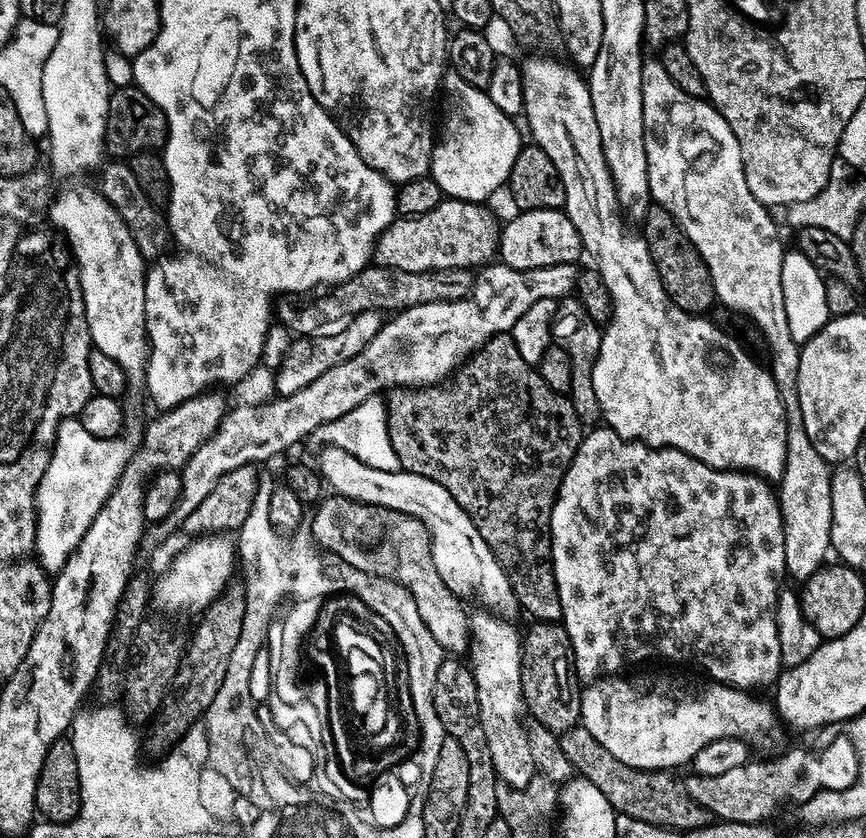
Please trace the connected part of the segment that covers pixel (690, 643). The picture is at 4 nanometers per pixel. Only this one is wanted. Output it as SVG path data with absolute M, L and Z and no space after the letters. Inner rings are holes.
M596 426L591 429L592 432L583 437L580 442L580 449L574 454L572 466L566 470L566 474L560 483L560 490L556 494L556 501L552 507L552 517L548 523L550 533L550 543L552 545L552 569L554 570L554 578L558 586L558 598L560 599L560 620L563 623L566 634L572 643L572 659L574 661L574 671L581 681L591 682L599 680L606 676L615 676L623 673L623 668L628 668L631 664L640 664L643 660L652 660L656 655L660 655L664 660L673 660L676 664L697 664L702 671L708 675L709 681L717 684L728 684L732 688L741 690L756 690L752 688L768 688L771 689L776 681L780 678L782 665L780 663L780 647L778 646L778 626L776 625L776 599L780 597L782 585L780 583L786 580L784 571L784 563L786 562L786 554L784 553L784 523L780 517L780 502L777 493L764 480L759 480L756 476L751 476L748 472L715 472L712 464L703 464L698 462L698 458L694 458L690 454L686 454L677 448L653 448L651 444L641 444L635 440L623 440L613 428L607 426ZM576 472L585 472L588 476L593 476L596 481L592 484L588 496L592 500L597 500L597 504L589 510L584 516L584 525L580 528L580 537L576 540Z

